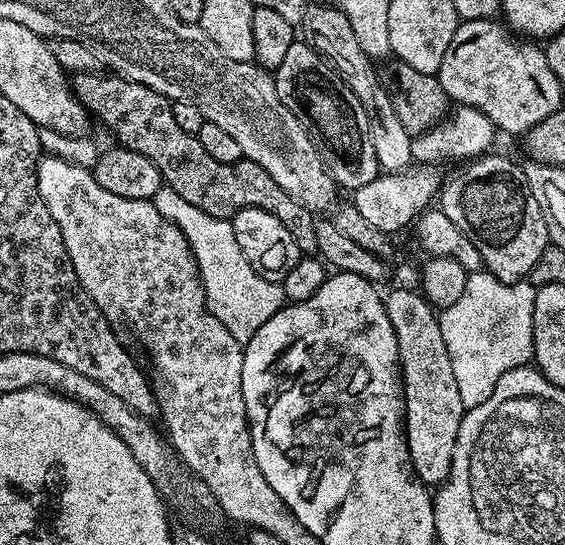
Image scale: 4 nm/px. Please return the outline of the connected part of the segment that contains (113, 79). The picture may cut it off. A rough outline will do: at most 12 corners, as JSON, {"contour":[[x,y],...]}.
{"contour":[[79,73],[85,109],[198,210],[278,218],[301,253],[317,217],[262,166],[215,161],[168,97]]}

